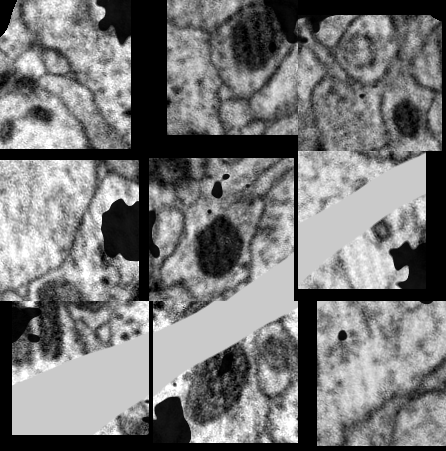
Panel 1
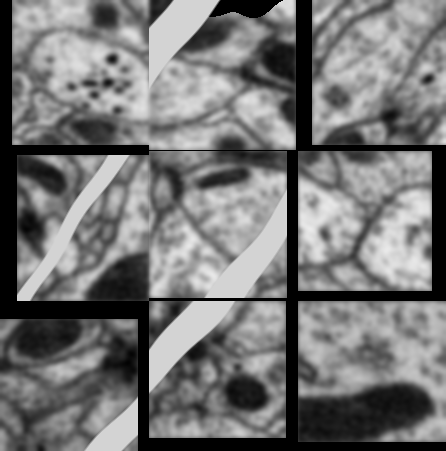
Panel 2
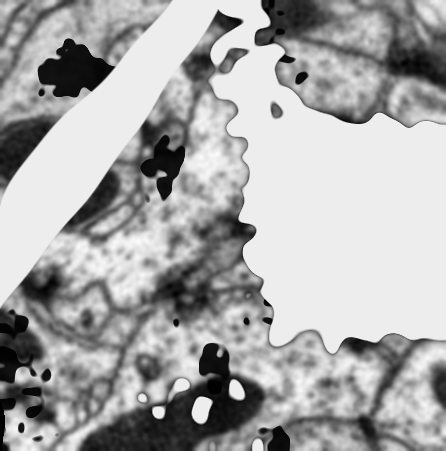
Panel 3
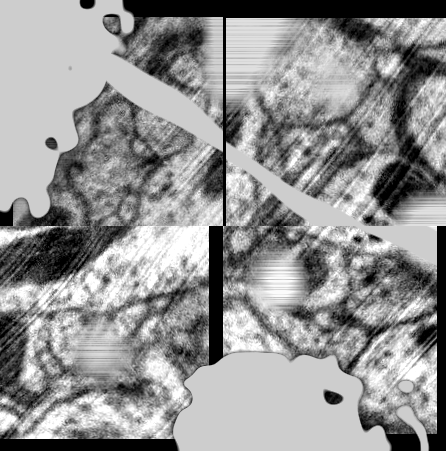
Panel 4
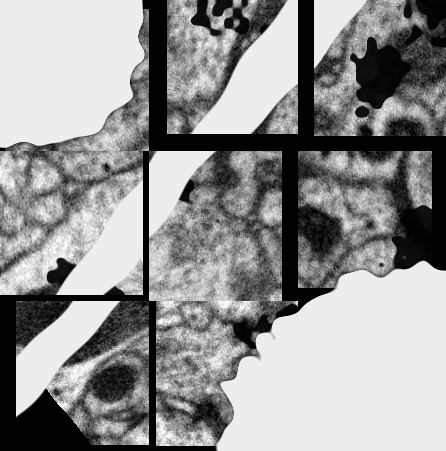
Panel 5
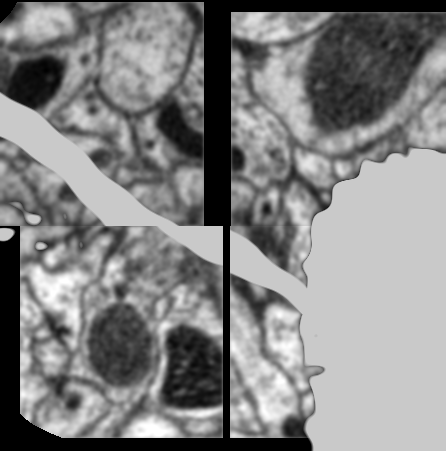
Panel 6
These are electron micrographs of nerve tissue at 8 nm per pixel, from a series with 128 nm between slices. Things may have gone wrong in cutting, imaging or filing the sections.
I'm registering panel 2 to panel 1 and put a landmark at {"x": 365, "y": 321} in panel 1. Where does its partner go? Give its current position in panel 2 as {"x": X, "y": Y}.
{"x": 416, "y": 364}

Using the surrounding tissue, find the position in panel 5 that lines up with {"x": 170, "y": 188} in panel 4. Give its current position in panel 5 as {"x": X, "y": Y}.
{"x": 231, "y": 311}

